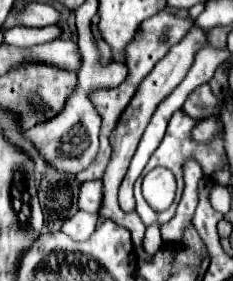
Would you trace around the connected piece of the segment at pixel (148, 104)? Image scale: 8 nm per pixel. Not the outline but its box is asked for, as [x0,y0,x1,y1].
[100,24,206,262]

